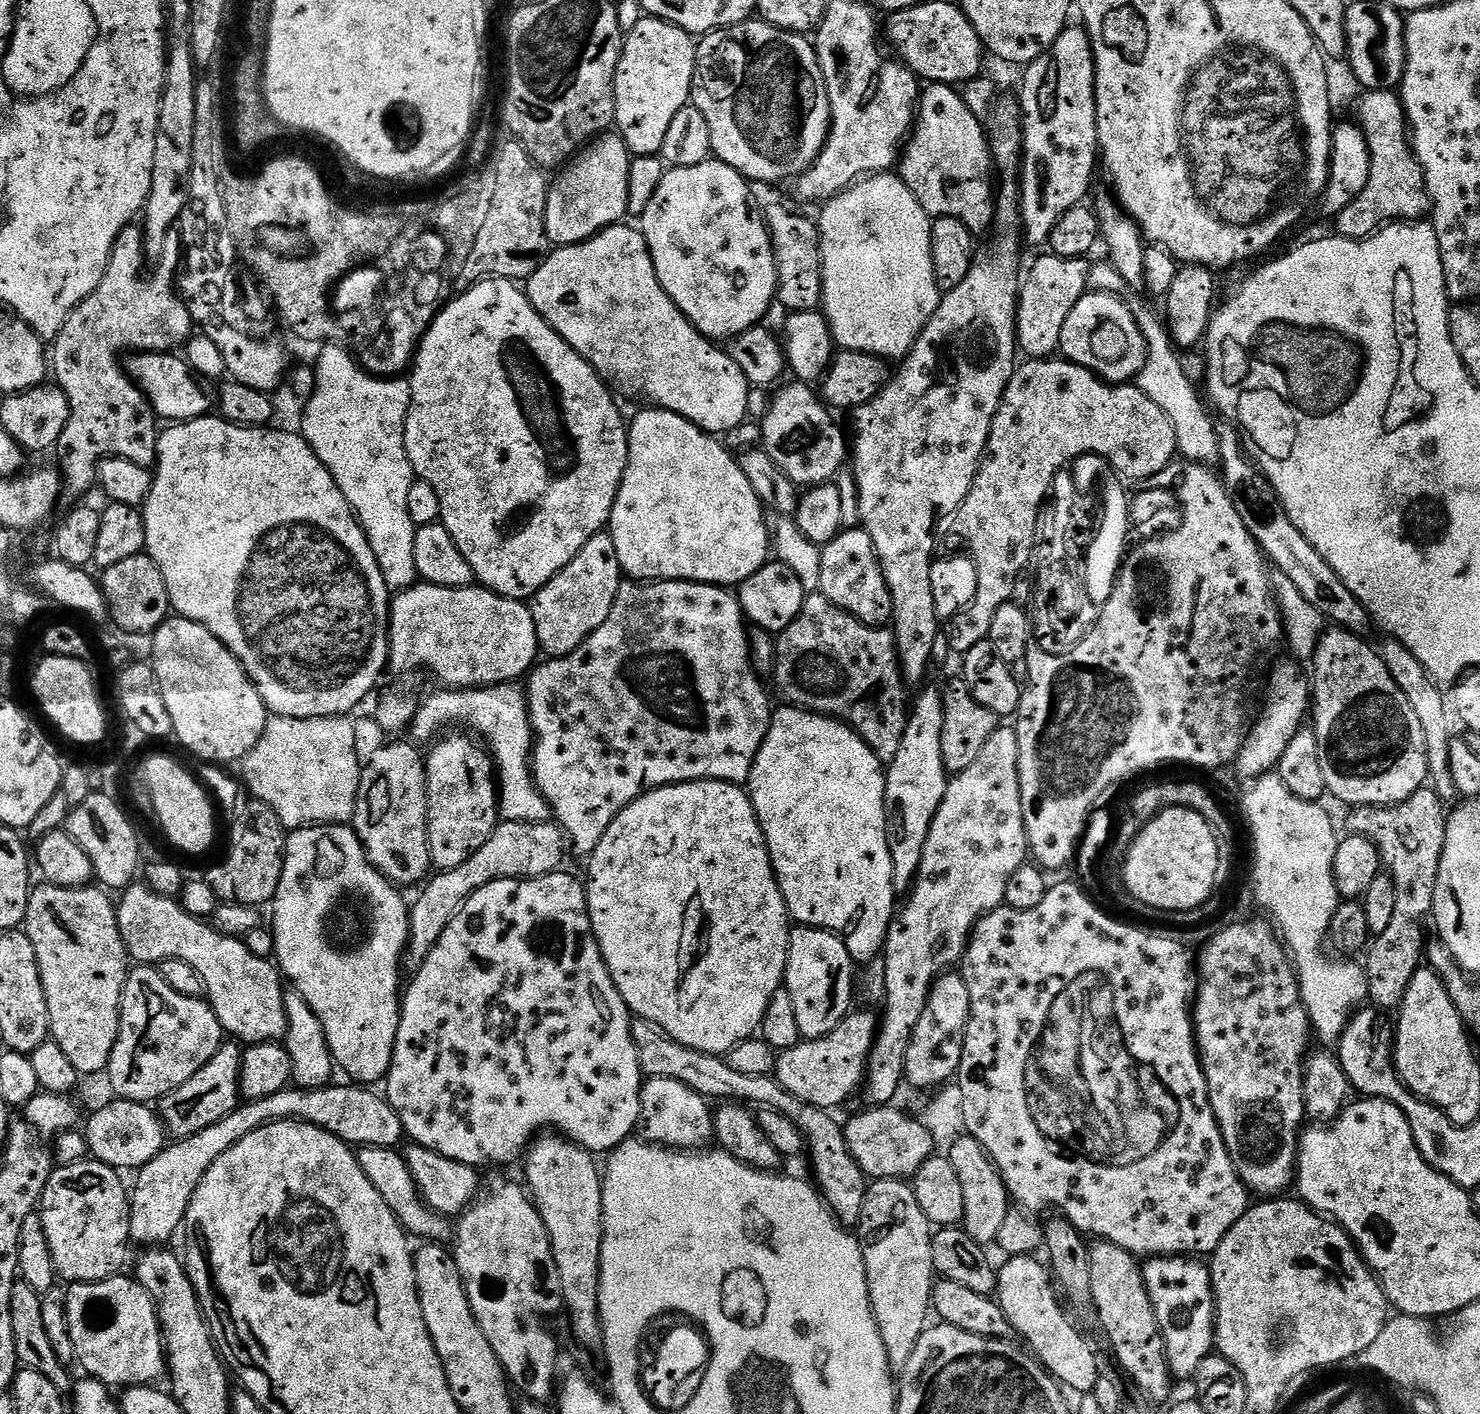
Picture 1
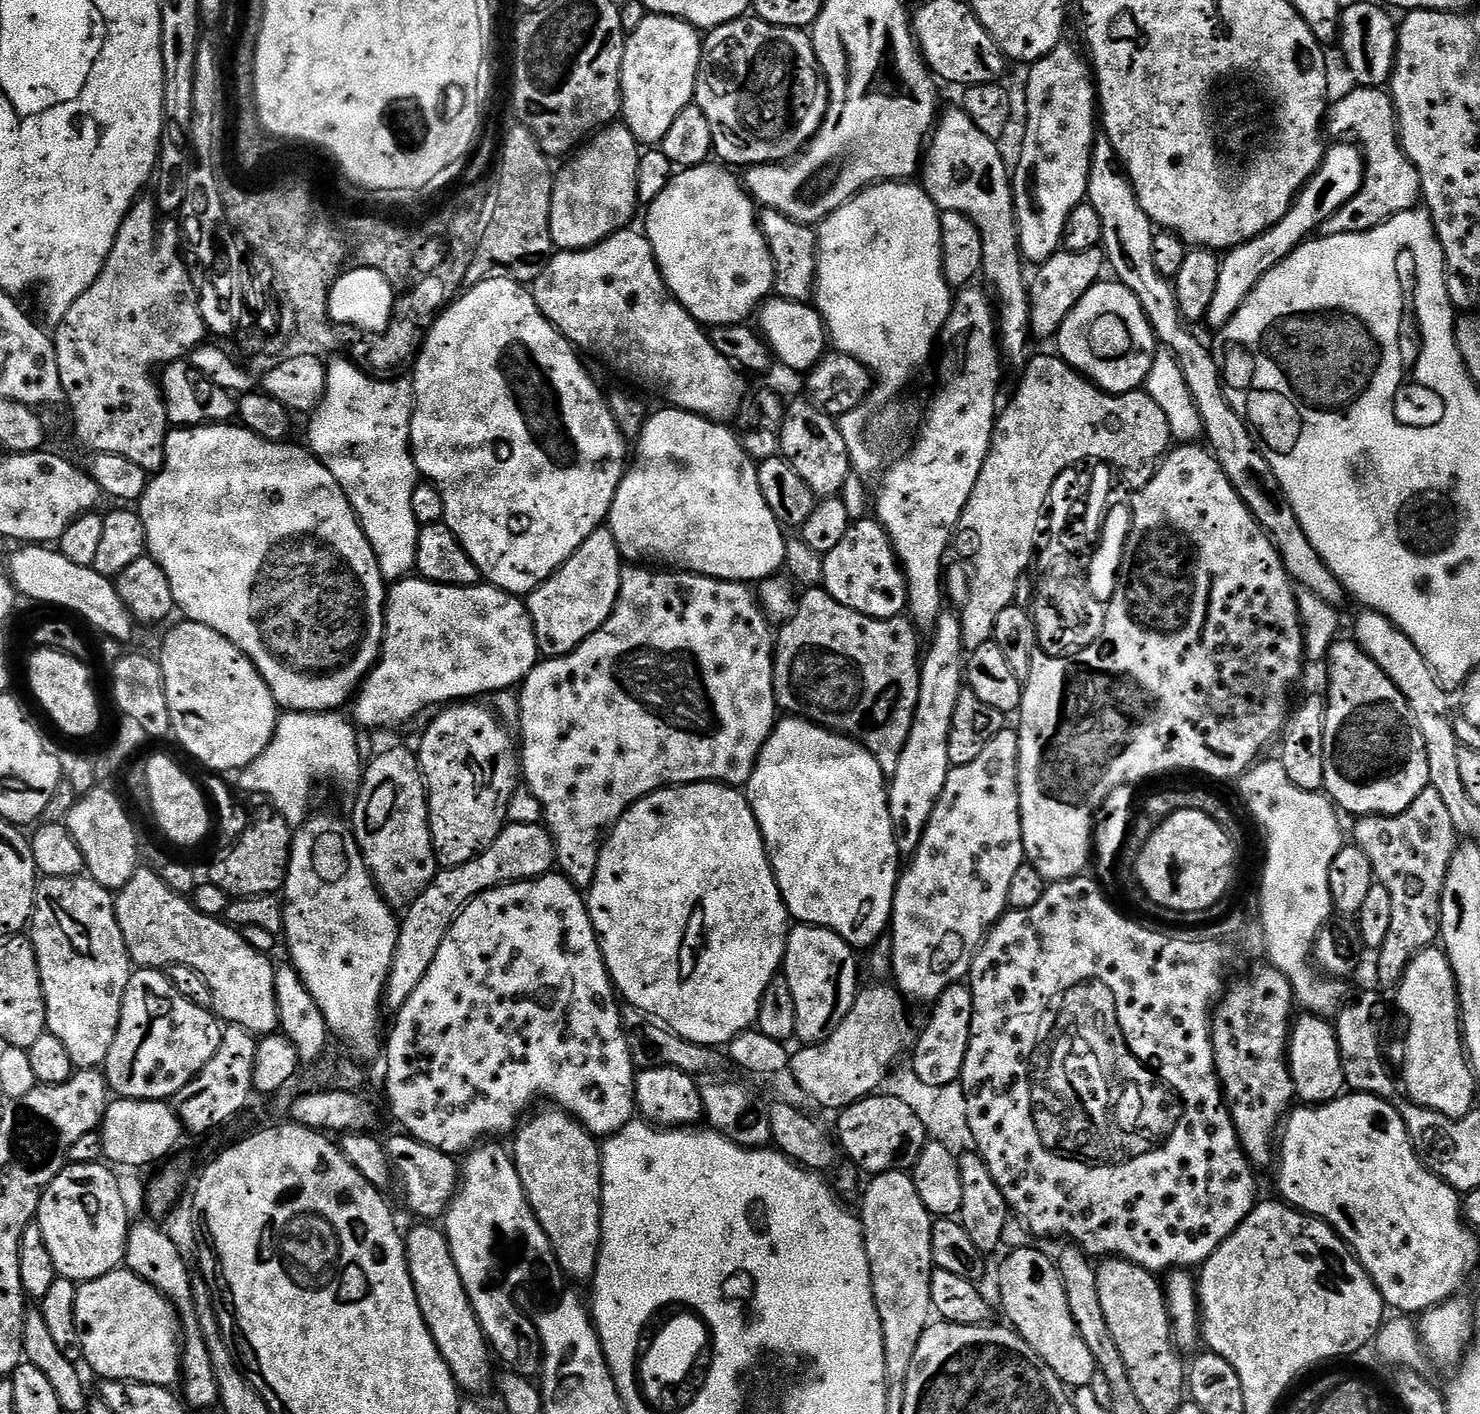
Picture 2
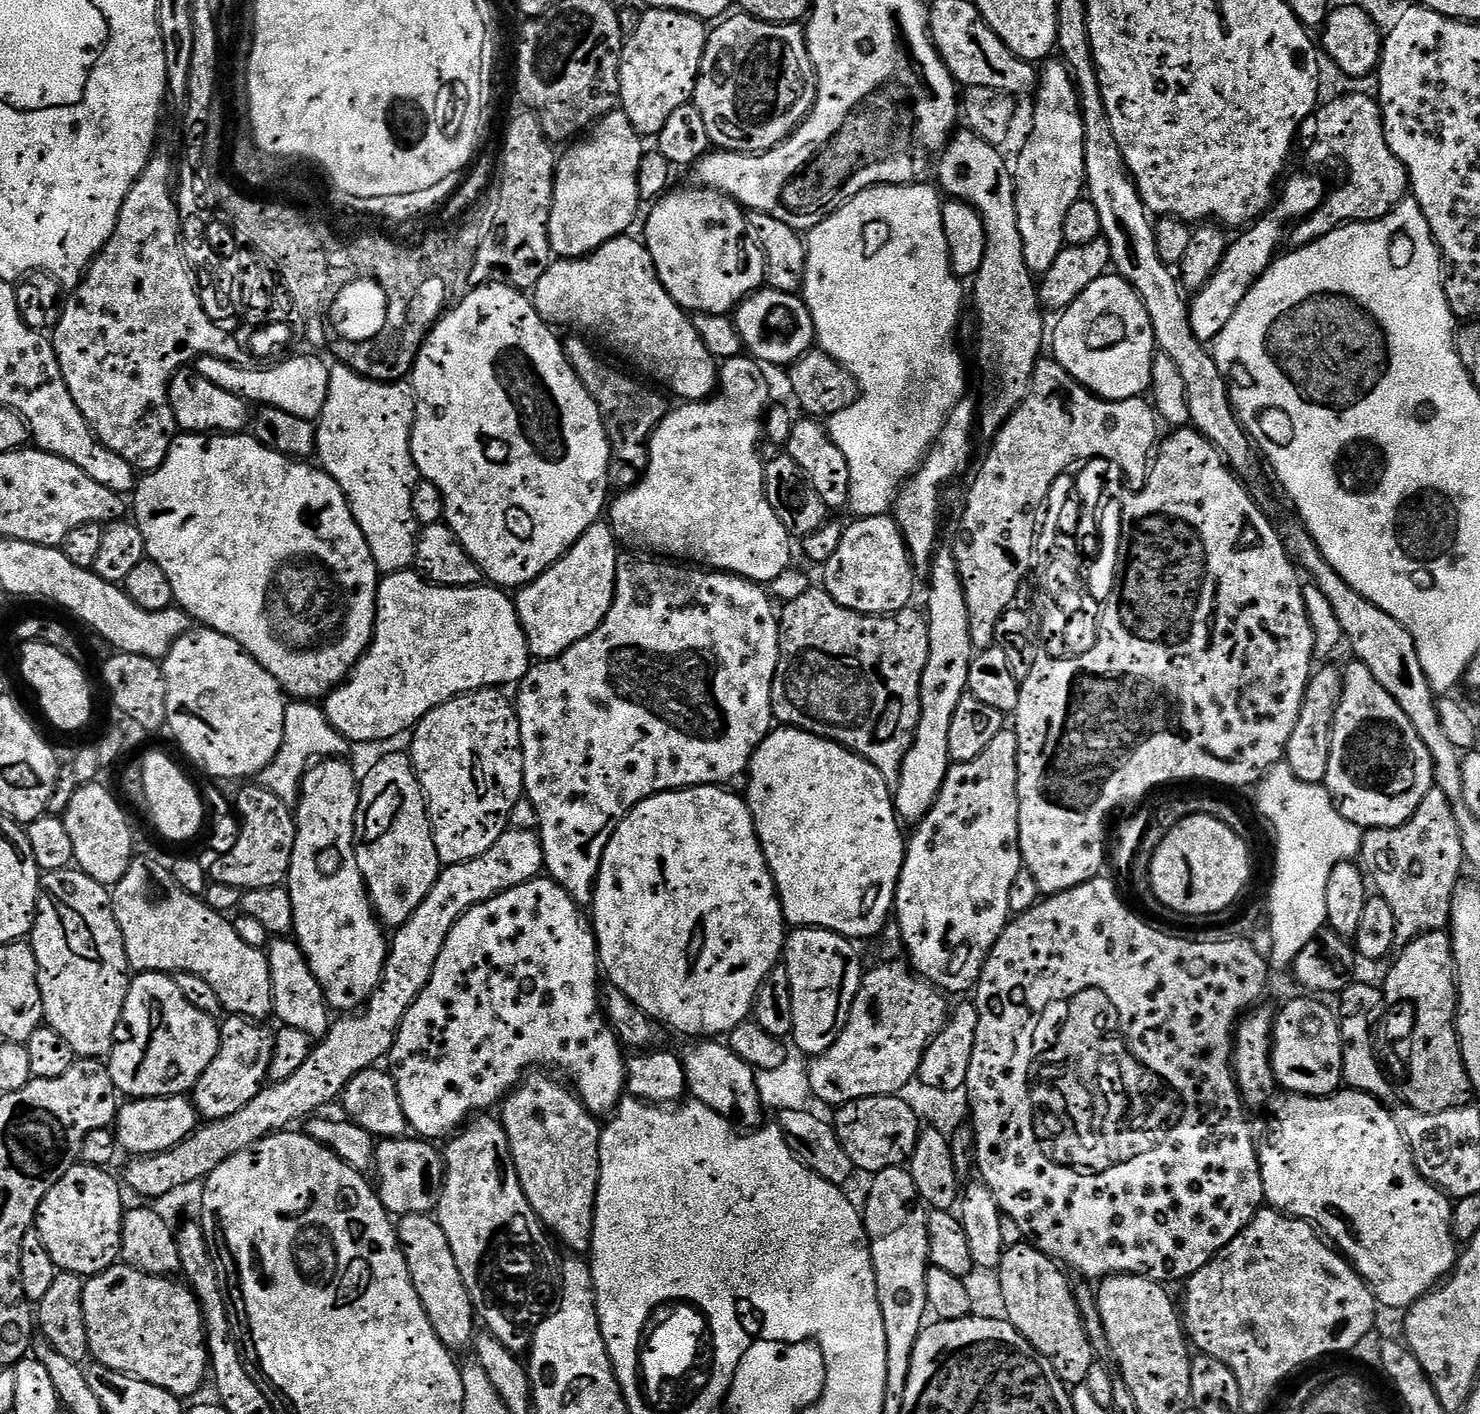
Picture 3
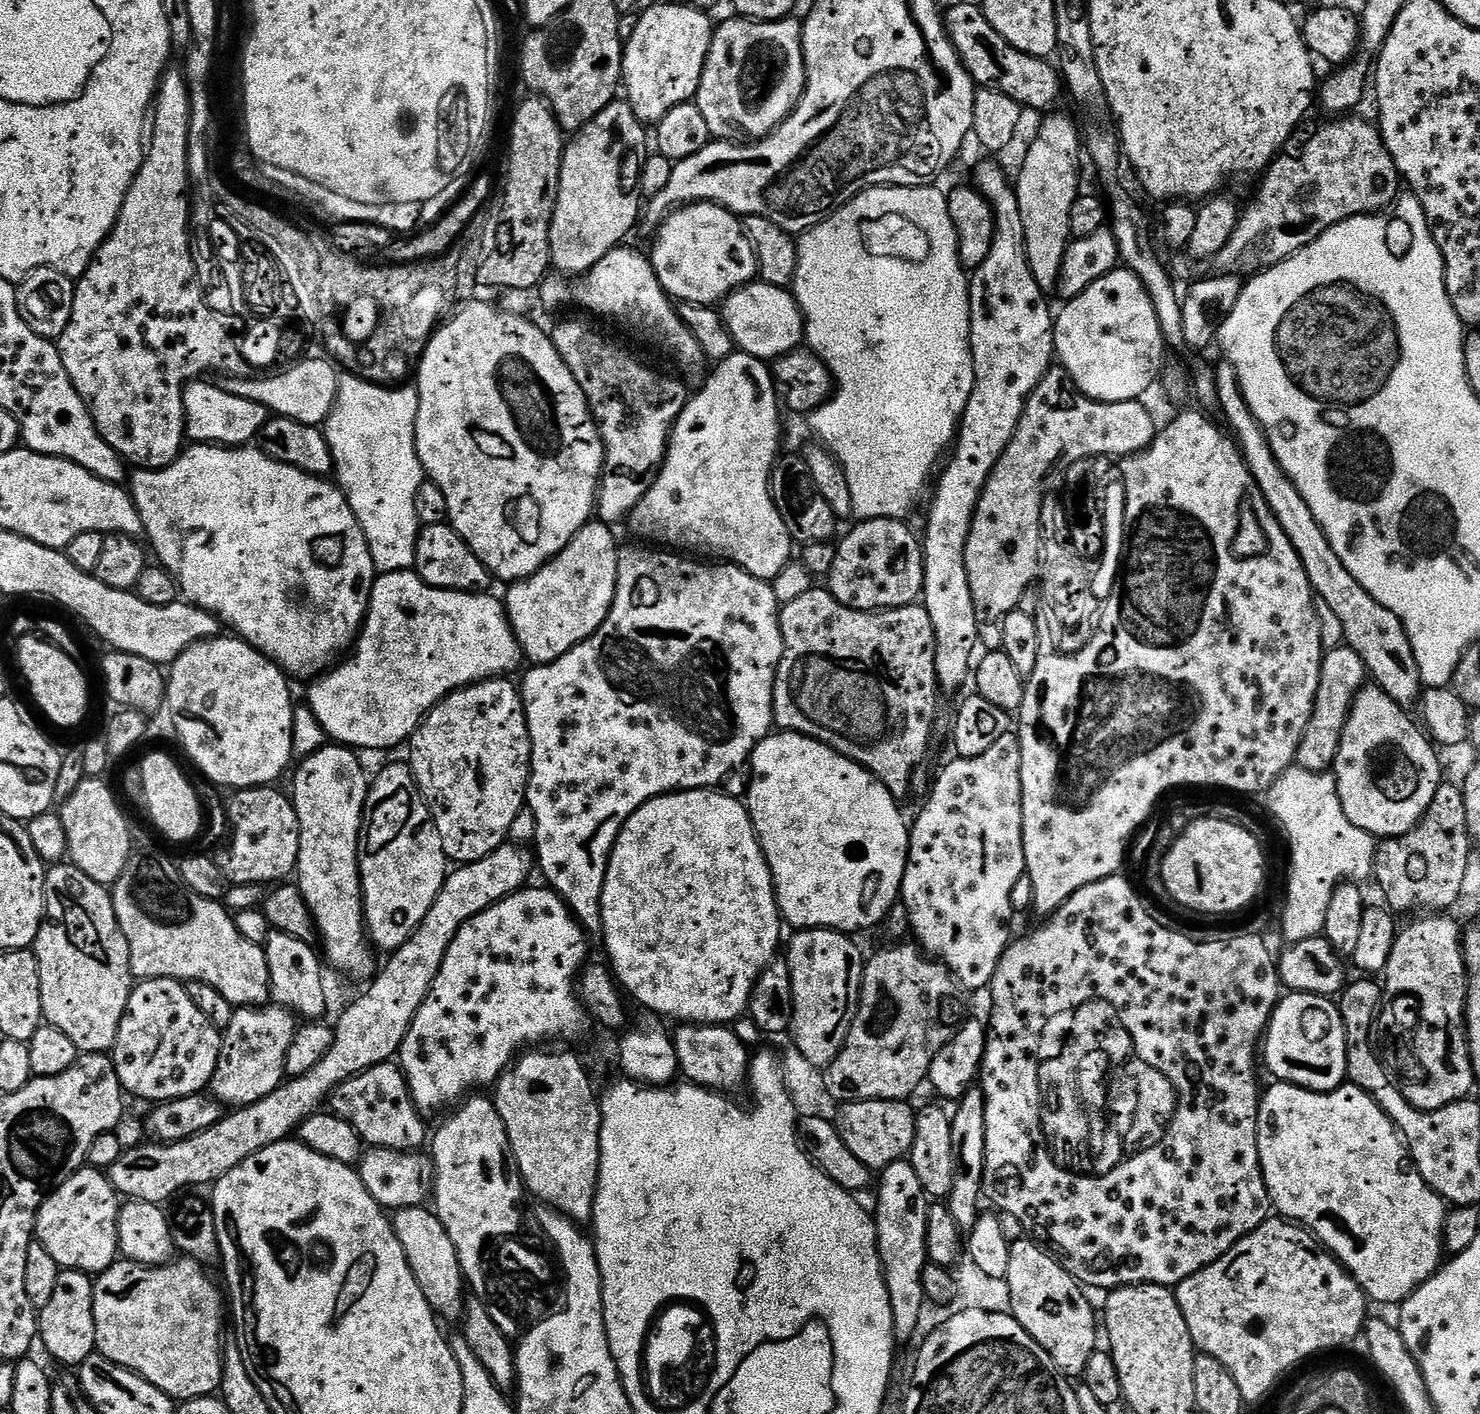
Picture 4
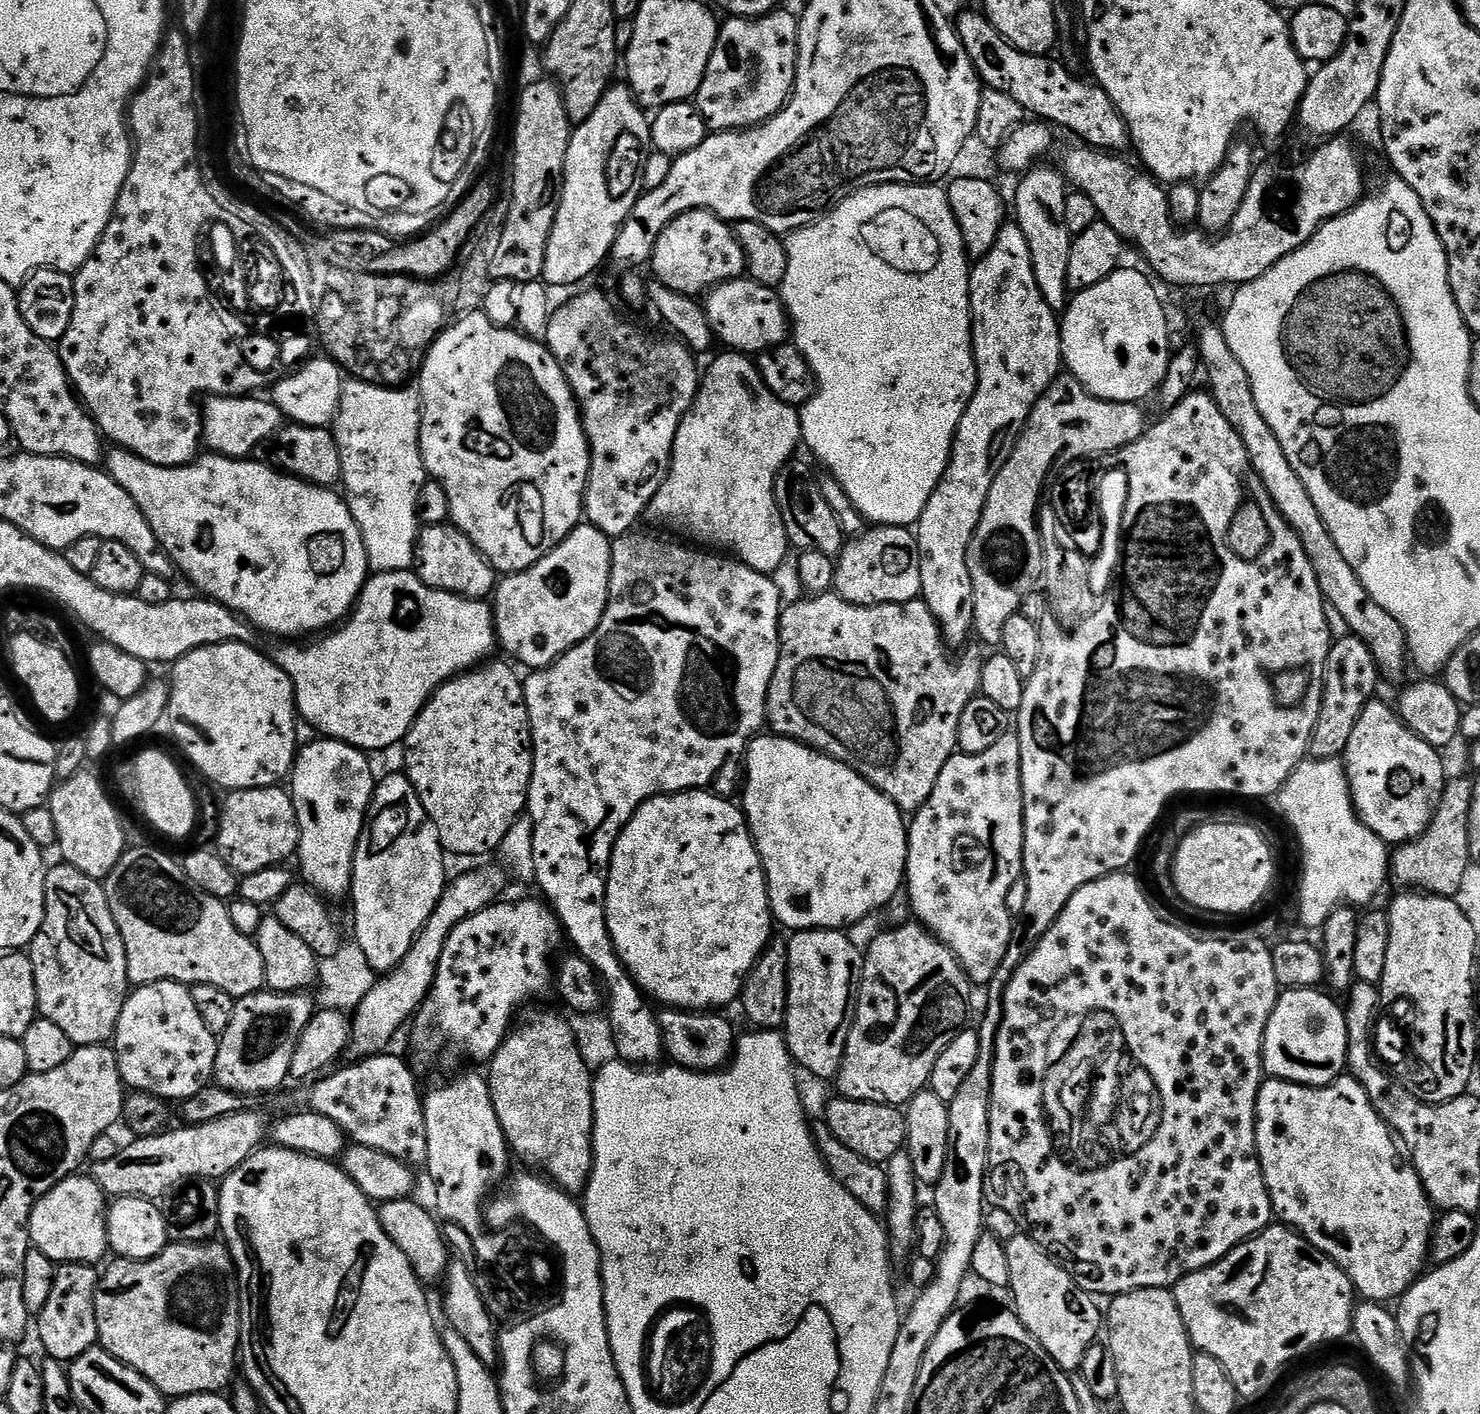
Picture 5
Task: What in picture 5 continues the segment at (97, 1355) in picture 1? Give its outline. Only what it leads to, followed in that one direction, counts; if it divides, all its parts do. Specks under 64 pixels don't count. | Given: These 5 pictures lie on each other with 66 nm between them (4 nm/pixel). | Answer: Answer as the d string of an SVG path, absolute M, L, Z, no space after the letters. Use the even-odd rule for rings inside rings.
M172 1242L162 1250L160 1256L149 1260L116 1258L113 1261L108 1269L103 1269L100 1285L96 1288L99 1347L107 1350L114 1358L118 1358L118 1362L130 1366L135 1372L145 1376L165 1398L193 1396L203 1392L223 1393L224 1387L231 1382L232 1375L238 1372L238 1357L240 1355L240 1285L236 1274L236 1264L232 1260L228 1245L223 1242L197 1242L195 1244Z

